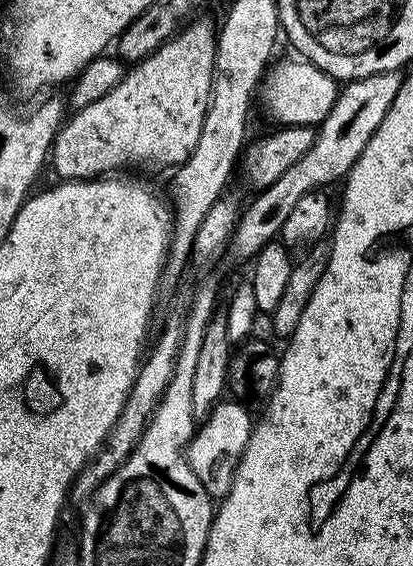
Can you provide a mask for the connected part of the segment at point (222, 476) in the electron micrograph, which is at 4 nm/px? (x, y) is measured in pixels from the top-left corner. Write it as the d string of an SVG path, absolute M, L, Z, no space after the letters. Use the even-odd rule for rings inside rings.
M220 401L209 412L207 418L198 424L191 444L187 446L187 460L197 473L197 477L205 485L212 500L222 501L233 485L233 477L237 473L237 465L249 445L253 426L252 412L238 401Z

